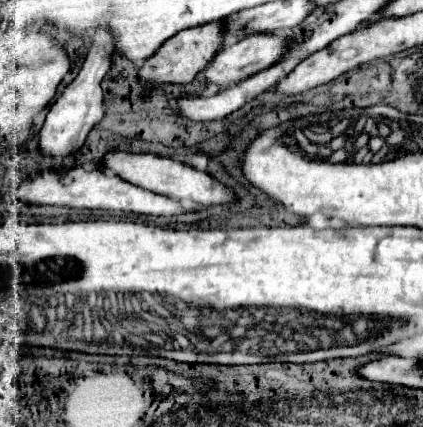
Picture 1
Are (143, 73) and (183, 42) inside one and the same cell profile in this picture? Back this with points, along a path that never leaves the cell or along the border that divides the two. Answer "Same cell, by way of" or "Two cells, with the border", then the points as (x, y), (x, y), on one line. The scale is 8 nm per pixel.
Same cell, by way of (172, 78)

